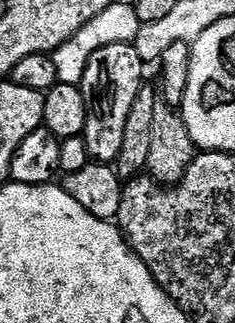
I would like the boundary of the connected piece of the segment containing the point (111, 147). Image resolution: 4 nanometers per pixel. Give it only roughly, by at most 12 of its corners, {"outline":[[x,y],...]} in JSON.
{"outline":[[137,48],[93,52],[81,89],[81,143],[114,164],[145,83]]}

